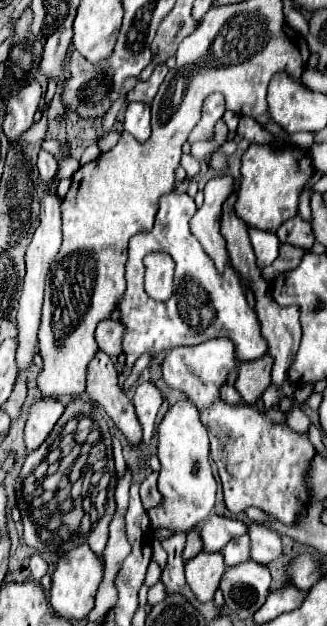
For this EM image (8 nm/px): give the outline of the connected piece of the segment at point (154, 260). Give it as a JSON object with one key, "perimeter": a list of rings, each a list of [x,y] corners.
{"perimeter":[[[154,254],[150,258],[144,258],[146,266],[146,292],[158,302],[168,300],[172,296],[172,274],[174,274],[174,264],[172,258],[166,254]]]}

